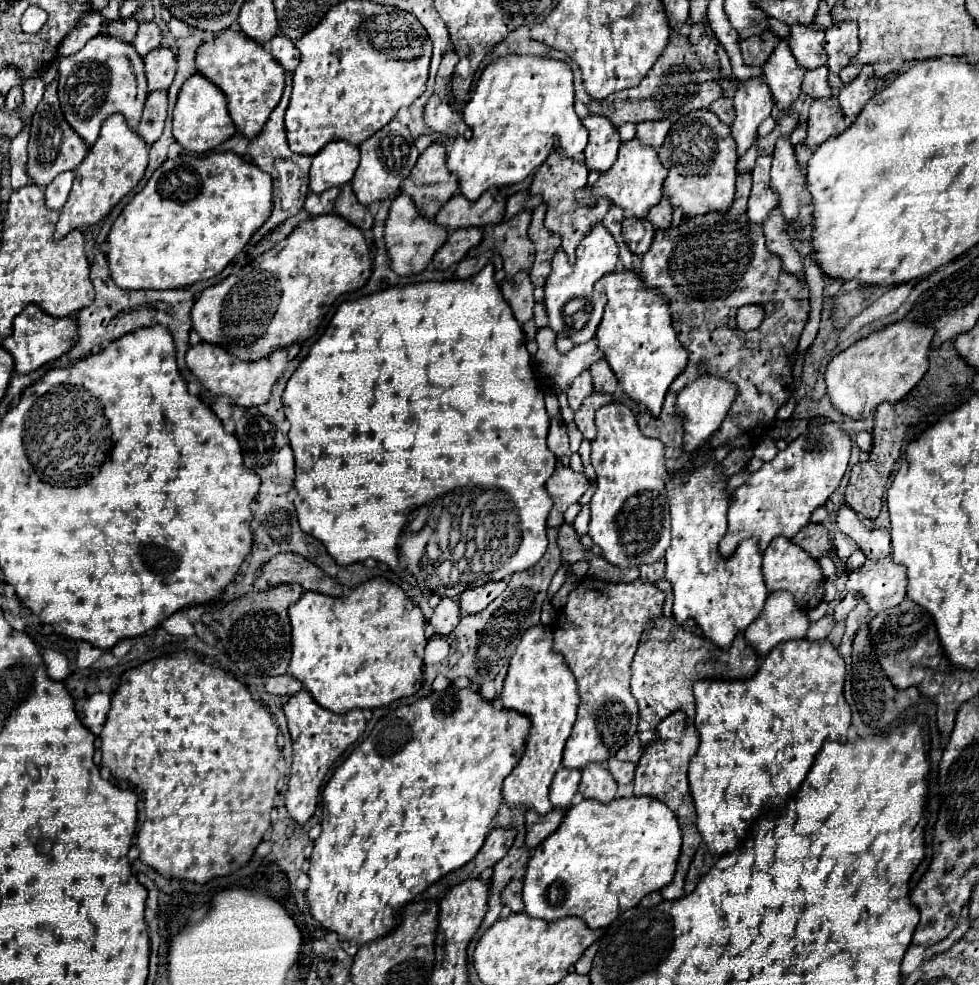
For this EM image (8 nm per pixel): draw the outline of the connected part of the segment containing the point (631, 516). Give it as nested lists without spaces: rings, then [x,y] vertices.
[[[608,404],[596,412],[598,436],[592,440],[592,466],[598,476],[598,488],[590,500],[592,520],[590,520],[590,536],[596,546],[602,548],[602,556],[618,566],[620,570],[628,570],[630,566],[654,564],[664,558],[666,548],[670,546],[670,510],[666,496],[666,482],[672,476],[664,468],[664,444],[656,438],[646,438],[636,424],[636,416],[624,404]]]

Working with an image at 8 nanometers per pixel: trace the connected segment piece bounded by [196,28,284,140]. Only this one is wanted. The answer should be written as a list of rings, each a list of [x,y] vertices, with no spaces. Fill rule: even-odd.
[[[222,30],[212,40],[206,40],[196,52],[196,68],[204,70],[204,76],[210,78],[228,98],[228,112],[238,128],[248,140],[256,138],[264,128],[270,112],[280,102],[284,90],[284,68],[272,58],[272,54],[258,42],[252,42],[240,30]]]

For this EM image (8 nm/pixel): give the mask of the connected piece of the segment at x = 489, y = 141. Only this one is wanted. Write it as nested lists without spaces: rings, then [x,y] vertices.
[[[506,56],[492,62],[482,72],[472,100],[462,112],[464,122],[472,130],[472,138],[456,138],[446,160],[448,170],[458,176],[460,192],[474,202],[492,186],[522,182],[548,158],[554,136],[560,138],[560,148],[568,158],[582,154],[588,132],[574,112],[572,98],[572,70],[560,60]]]

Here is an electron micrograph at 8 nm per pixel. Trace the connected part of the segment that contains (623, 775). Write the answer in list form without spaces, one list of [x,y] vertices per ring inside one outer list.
[[[610,758],[608,760],[608,770],[610,774],[616,778],[618,784],[628,784],[634,780],[634,770],[636,770],[636,764],[634,762],[622,762],[618,758]]]

